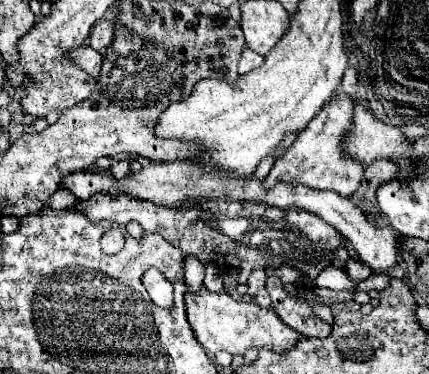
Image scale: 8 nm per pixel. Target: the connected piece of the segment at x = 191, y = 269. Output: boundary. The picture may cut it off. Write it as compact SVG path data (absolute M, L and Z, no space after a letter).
M185 256L183 268L185 268L185 284L191 290L197 290L205 278L205 264L201 264L201 260L197 260L195 256Z

